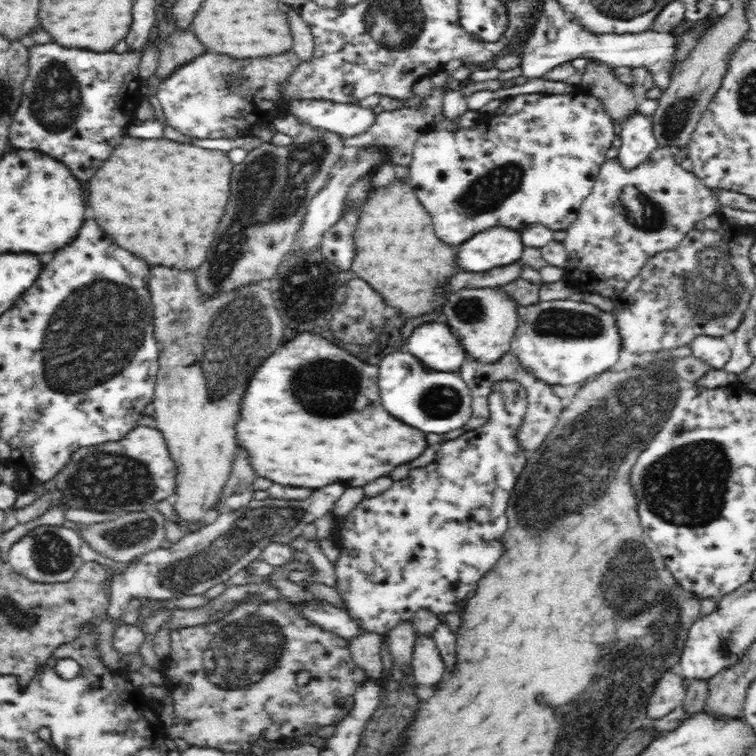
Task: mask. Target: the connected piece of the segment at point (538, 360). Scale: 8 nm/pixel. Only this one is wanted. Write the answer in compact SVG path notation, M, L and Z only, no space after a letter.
M540 300L517 307L517 327L509 352L537 382L574 386L587 382L618 362L619 338L613 316L585 301Z

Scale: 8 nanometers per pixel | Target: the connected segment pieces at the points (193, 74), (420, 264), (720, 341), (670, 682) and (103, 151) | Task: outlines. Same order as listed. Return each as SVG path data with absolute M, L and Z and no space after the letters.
M204 50L185 61L182 61L179 65L176 65L167 75L160 78L160 83L155 87L154 94L160 100L160 105L162 105L163 114L166 118L167 123L170 128L178 130L178 132L183 133L186 136L191 136L194 138L236 138L238 134L240 136L250 136L254 138L254 132L256 128L262 128L262 126L267 126L267 128L273 128L272 122L282 118L282 116L288 116L291 113L291 106L293 100L288 97L287 88L290 84L290 76L296 72L296 68L300 66L301 59L296 56L296 53L288 51L284 54L278 56L270 56L268 58L260 59L239 59L230 54L220 54L220 52L214 52L214 50Z
M395 175L386 186L372 187L357 212L349 233L352 237L353 257L348 272L356 272L356 275L368 281L372 287L376 287L386 297L388 304L398 308L406 318L426 312L434 304L442 304L442 300L446 299L440 286L447 276L458 270L453 262L457 247L436 235L432 217L414 192L410 177L398 178Z
M697 336L692 342L694 356L702 358L710 366L720 369L731 358L731 341L723 336Z
M676 670L664 672L647 700L649 720L662 719L671 710L683 704L686 689L682 686L682 680Z
M152 32L141 45L124 52L62 48L54 42L32 46L32 76L10 128L10 146L52 156L64 162L78 180L86 180L100 158L108 156L108 148L127 134L145 92L140 87L142 56L148 48L163 44L162 36Z

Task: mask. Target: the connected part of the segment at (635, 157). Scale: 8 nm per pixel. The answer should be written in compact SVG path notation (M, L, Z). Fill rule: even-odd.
M637 113L622 124L620 147L615 161L626 172L636 170L658 147L651 131L651 119Z

